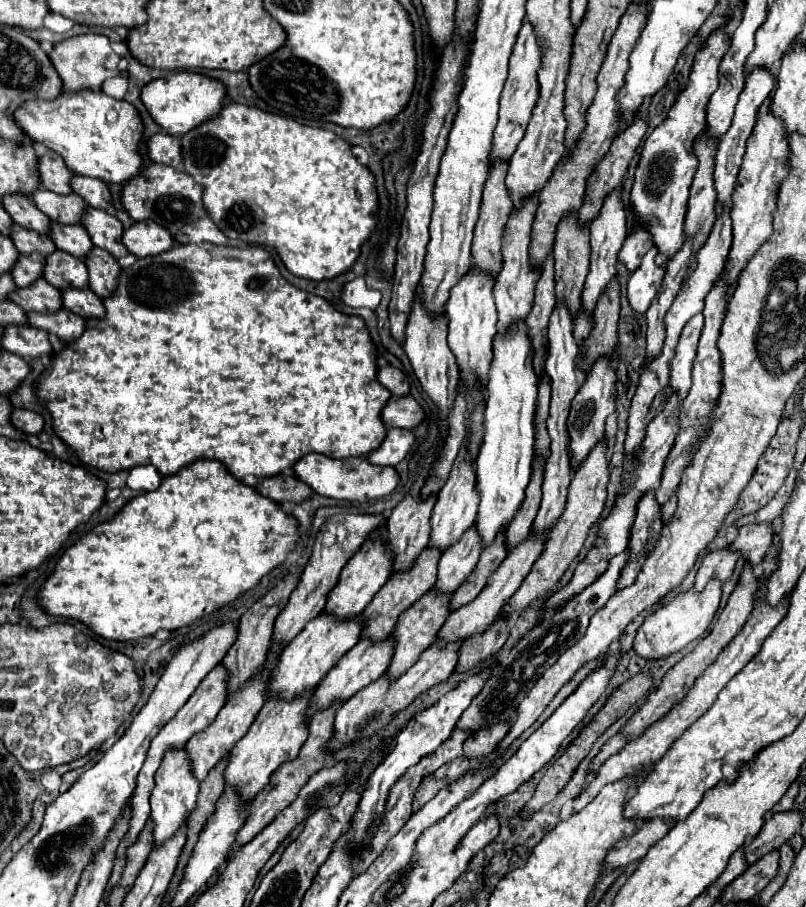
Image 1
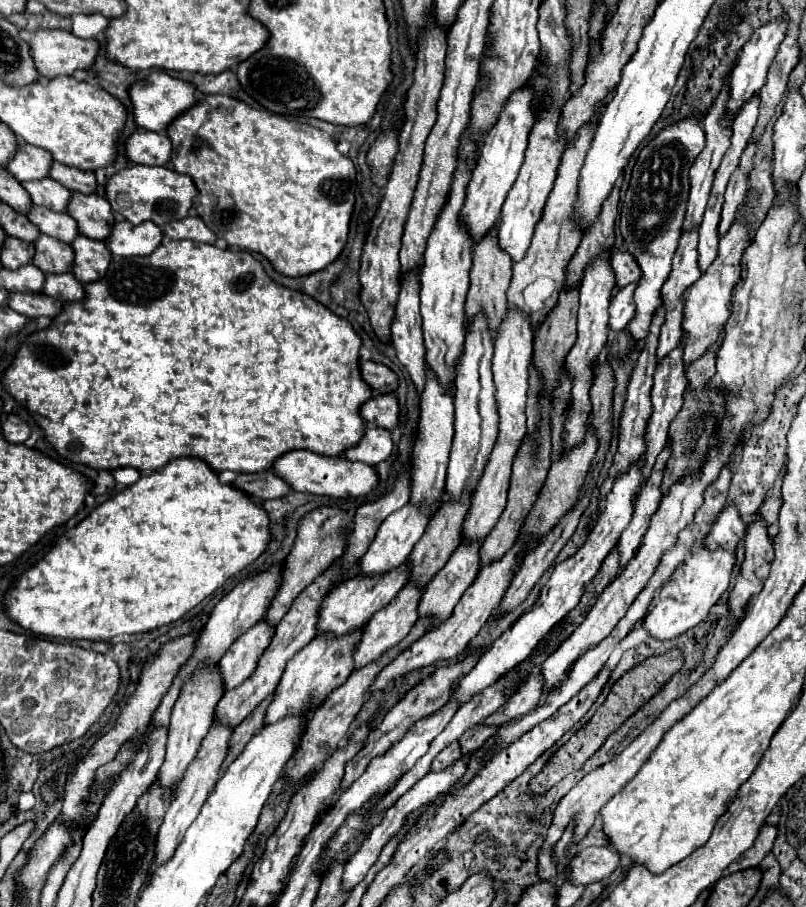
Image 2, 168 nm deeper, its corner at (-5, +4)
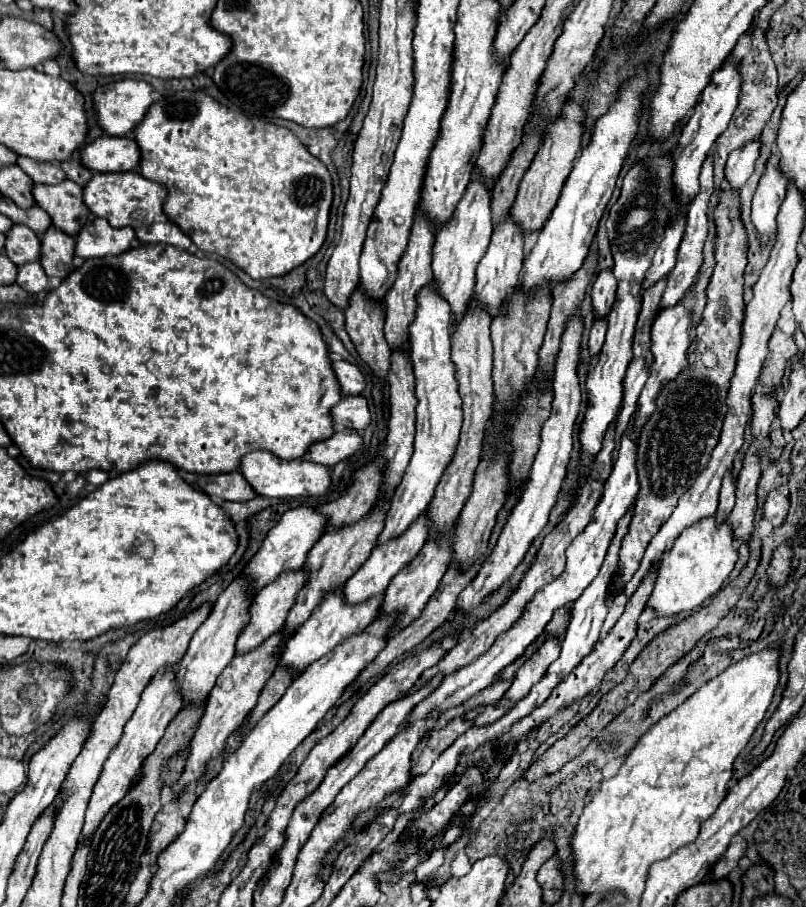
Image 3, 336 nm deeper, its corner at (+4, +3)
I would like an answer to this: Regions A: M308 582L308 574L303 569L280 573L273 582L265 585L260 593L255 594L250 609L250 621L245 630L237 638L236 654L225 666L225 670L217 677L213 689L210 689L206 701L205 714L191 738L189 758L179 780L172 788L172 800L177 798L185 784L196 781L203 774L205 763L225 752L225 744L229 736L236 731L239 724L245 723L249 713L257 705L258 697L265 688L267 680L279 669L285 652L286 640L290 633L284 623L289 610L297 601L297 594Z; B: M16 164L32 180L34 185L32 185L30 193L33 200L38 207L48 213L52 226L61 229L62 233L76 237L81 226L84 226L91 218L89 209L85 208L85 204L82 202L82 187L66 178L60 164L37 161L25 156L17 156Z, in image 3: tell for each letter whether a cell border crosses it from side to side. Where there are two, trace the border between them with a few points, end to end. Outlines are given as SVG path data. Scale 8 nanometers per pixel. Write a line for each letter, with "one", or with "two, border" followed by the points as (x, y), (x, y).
A: two, border (283, 626), (275, 630), (251, 650), (243, 654), (236, 654)
B: two, border (66, 178), (55, 183), (33, 183)

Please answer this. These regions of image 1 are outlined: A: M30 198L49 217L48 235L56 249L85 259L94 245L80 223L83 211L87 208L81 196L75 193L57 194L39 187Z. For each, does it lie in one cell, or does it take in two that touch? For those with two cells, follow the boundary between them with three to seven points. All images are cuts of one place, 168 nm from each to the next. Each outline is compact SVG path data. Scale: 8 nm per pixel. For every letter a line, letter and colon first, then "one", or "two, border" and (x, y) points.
A: two, border (50, 221), (61, 224), (79, 223)

